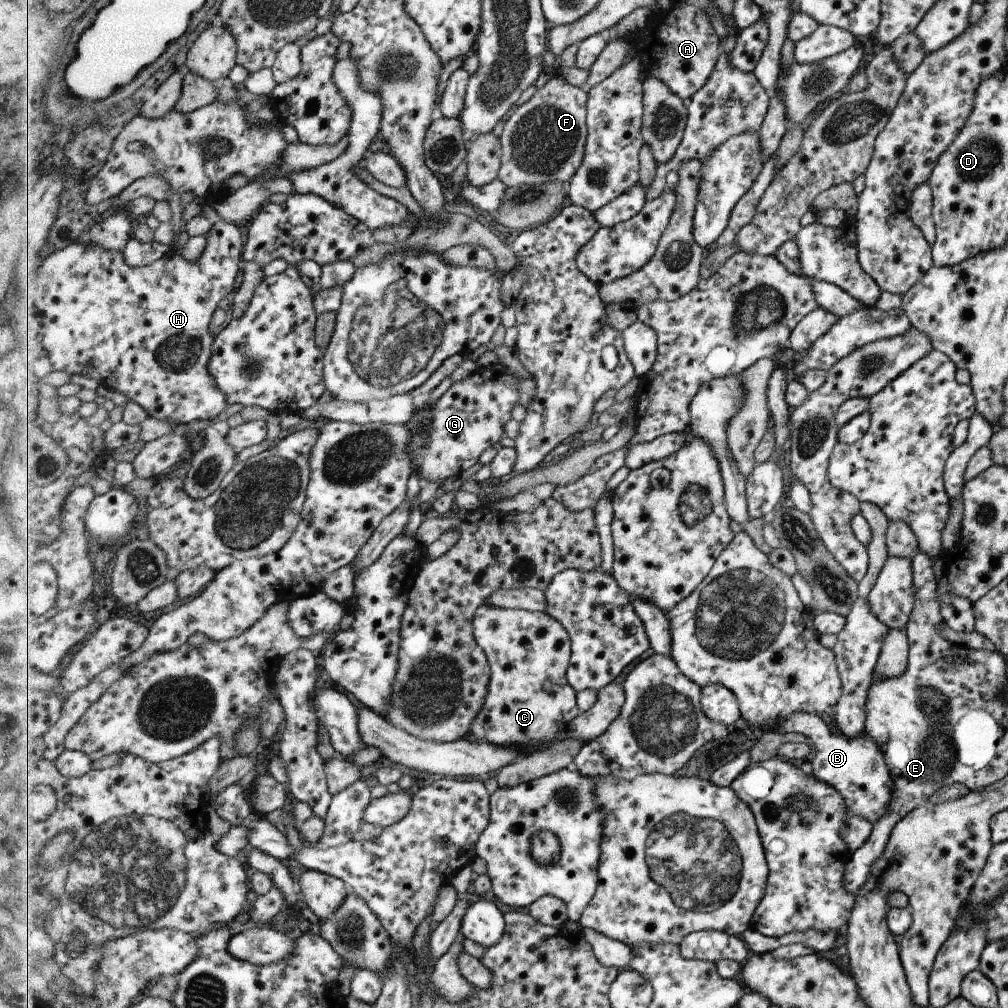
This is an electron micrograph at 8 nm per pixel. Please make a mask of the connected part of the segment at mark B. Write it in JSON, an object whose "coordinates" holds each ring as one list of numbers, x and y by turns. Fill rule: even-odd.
{"coordinates":[[800,712,783,719,778,724,778,732,801,733,806,736,812,747,809,761,814,778,837,790,843,797,844,806,848,811,873,824,884,815,890,799,890,788,894,783,885,766,883,755,873,740,864,734,850,739,841,733,830,733,827,727,819,714]]}

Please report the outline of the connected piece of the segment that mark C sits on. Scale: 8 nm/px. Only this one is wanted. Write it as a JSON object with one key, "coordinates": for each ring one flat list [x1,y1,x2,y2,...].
{"coordinates":[[487,603,477,610,473,624,476,641,488,653,492,675,484,707,465,738,498,747,528,747,533,752,548,749,559,741,560,733,568,730,572,720,583,713,578,702,578,692,568,679,568,668,572,663,572,638,568,629,545,611,504,609]]}

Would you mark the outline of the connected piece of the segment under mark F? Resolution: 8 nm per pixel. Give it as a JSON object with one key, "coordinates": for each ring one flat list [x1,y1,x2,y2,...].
{"coordinates":[[559,74,537,89,531,99,517,108,504,123,504,130,500,136,503,166,500,168,499,179,508,187,519,187,525,183,540,185,555,181,569,182,581,166,586,153,588,100,589,93,586,88,571,84]]}

